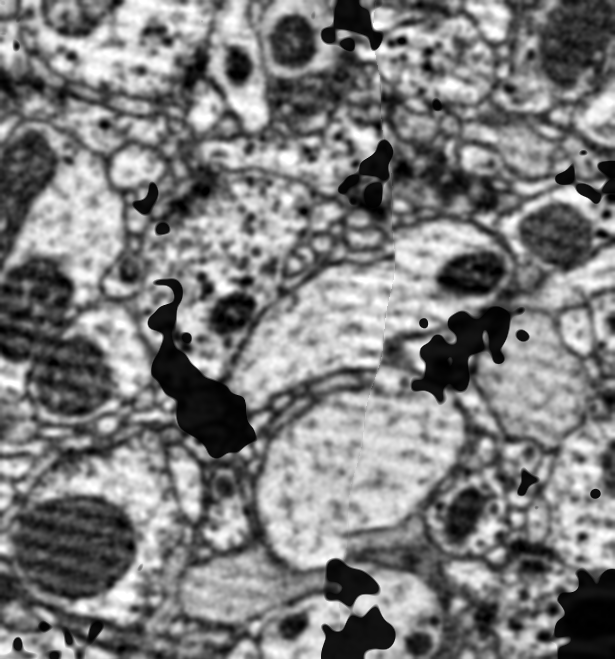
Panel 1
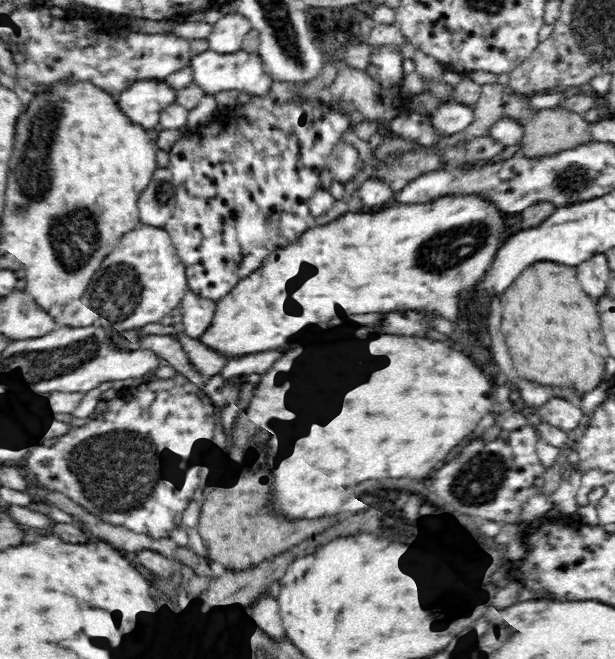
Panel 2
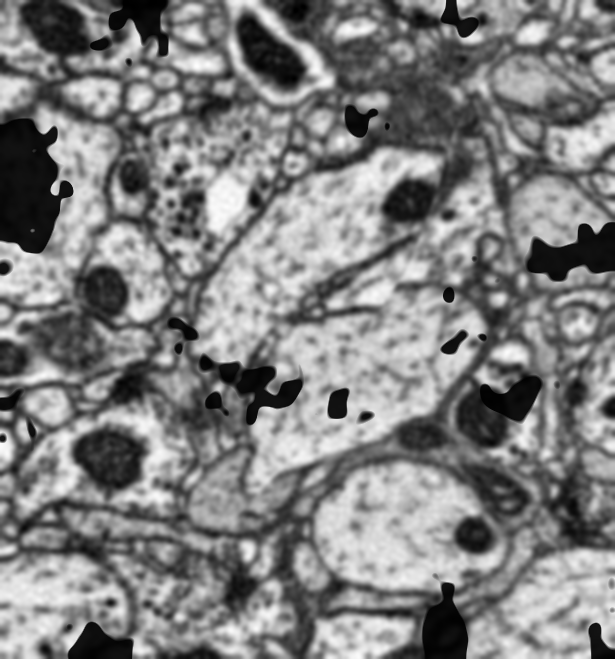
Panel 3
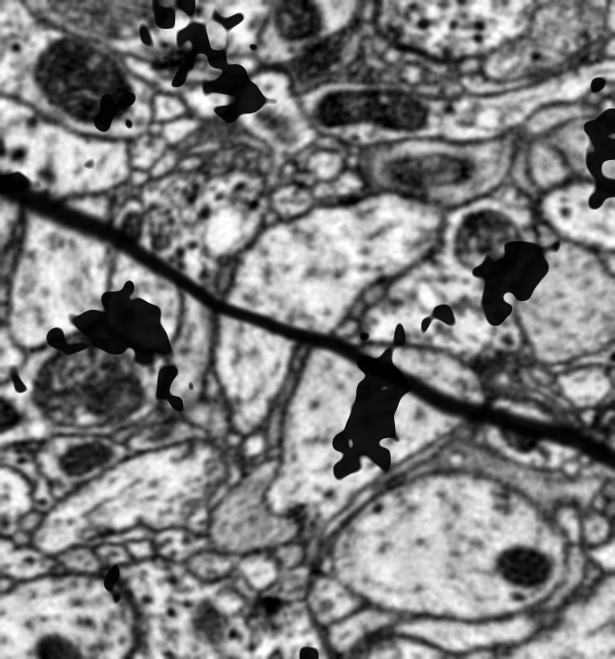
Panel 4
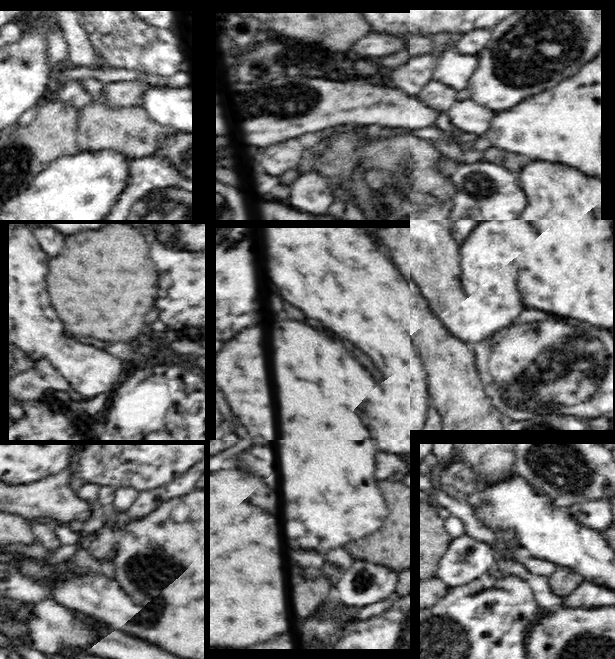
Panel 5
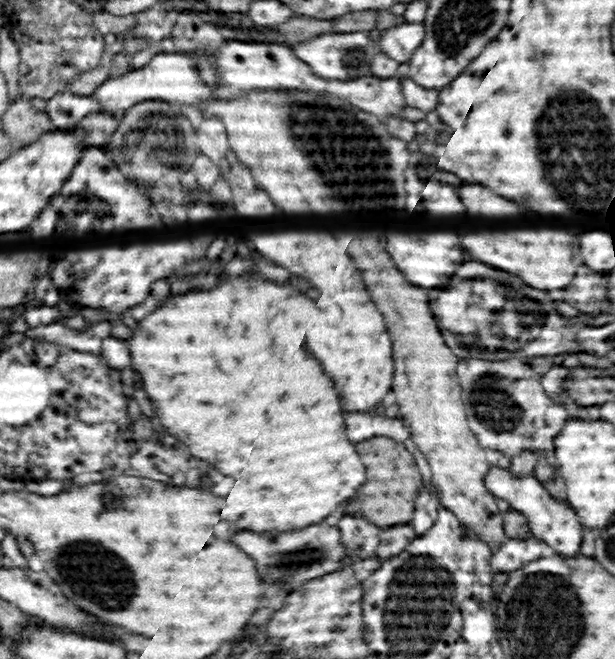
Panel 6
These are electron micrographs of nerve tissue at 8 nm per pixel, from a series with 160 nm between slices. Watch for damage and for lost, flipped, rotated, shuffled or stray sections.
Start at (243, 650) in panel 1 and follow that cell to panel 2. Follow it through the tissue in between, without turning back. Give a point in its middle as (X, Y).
(267, 614)

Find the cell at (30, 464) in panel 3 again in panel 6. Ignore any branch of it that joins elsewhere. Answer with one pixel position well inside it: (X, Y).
(559, 528)

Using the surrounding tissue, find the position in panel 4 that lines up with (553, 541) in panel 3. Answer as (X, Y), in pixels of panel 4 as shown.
(594, 555)

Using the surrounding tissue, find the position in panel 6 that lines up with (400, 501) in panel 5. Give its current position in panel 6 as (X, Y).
(365, 457)

